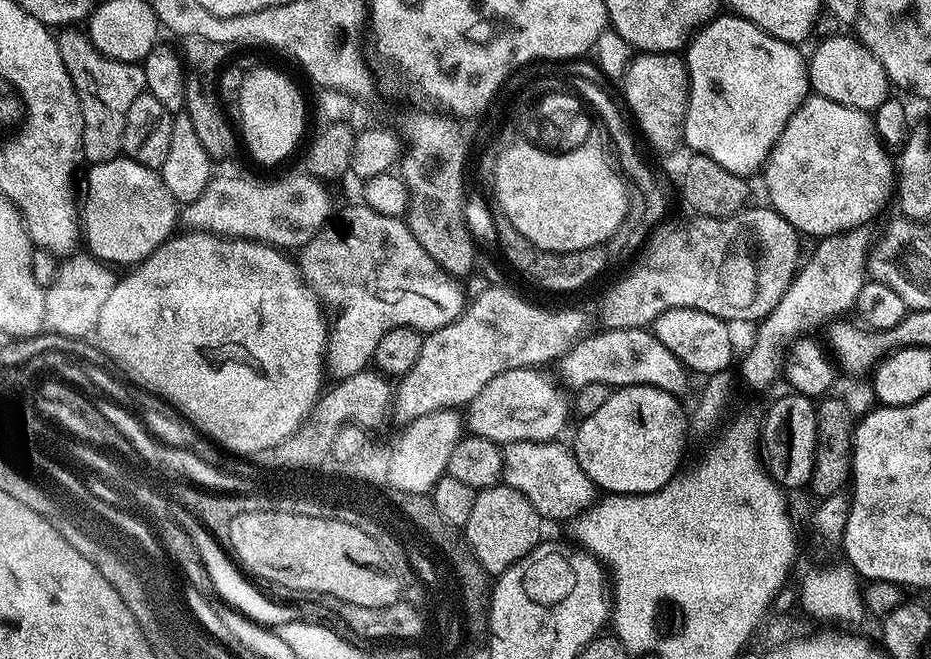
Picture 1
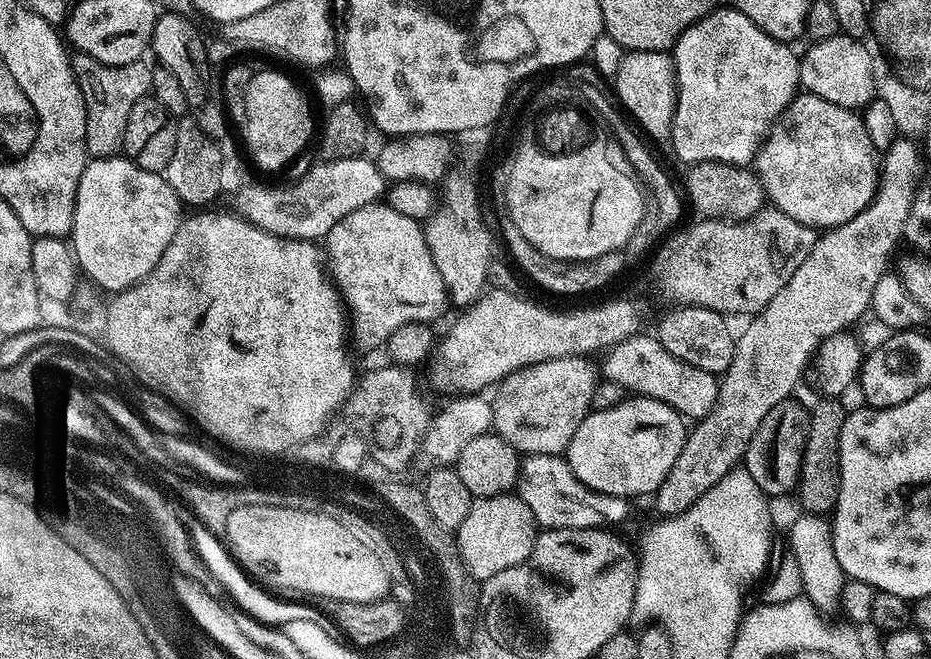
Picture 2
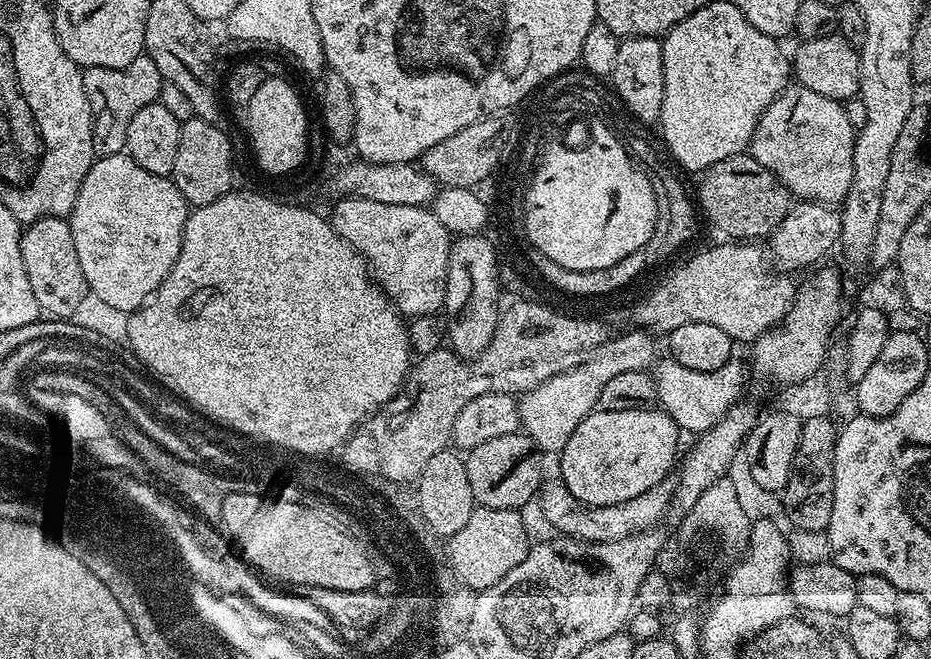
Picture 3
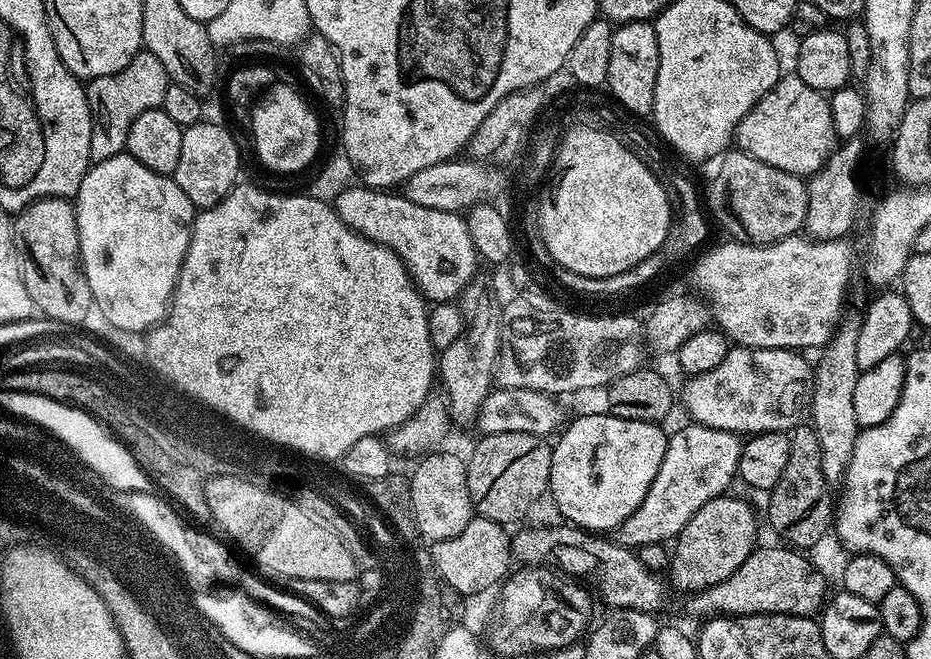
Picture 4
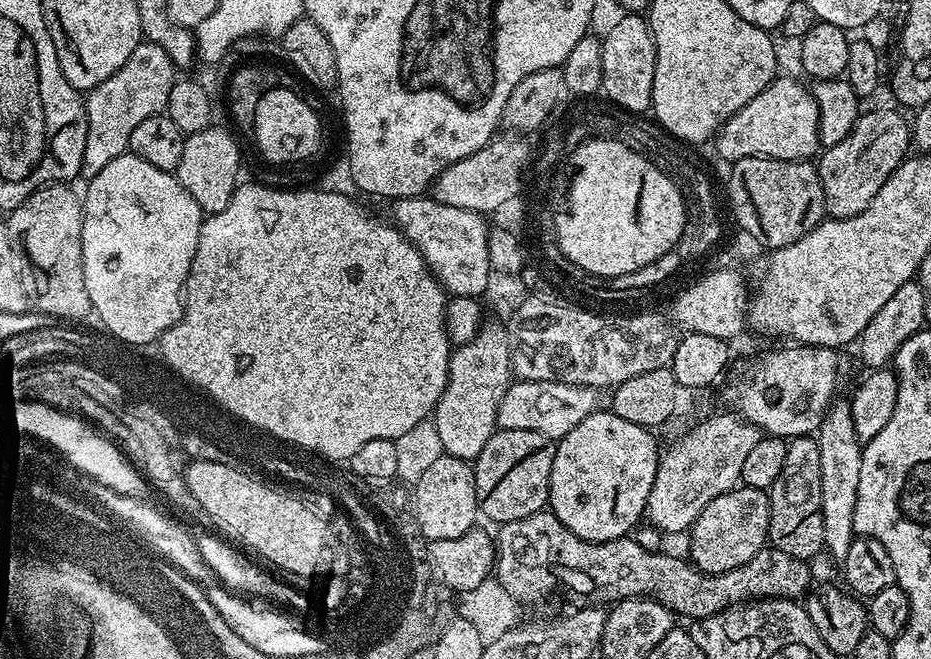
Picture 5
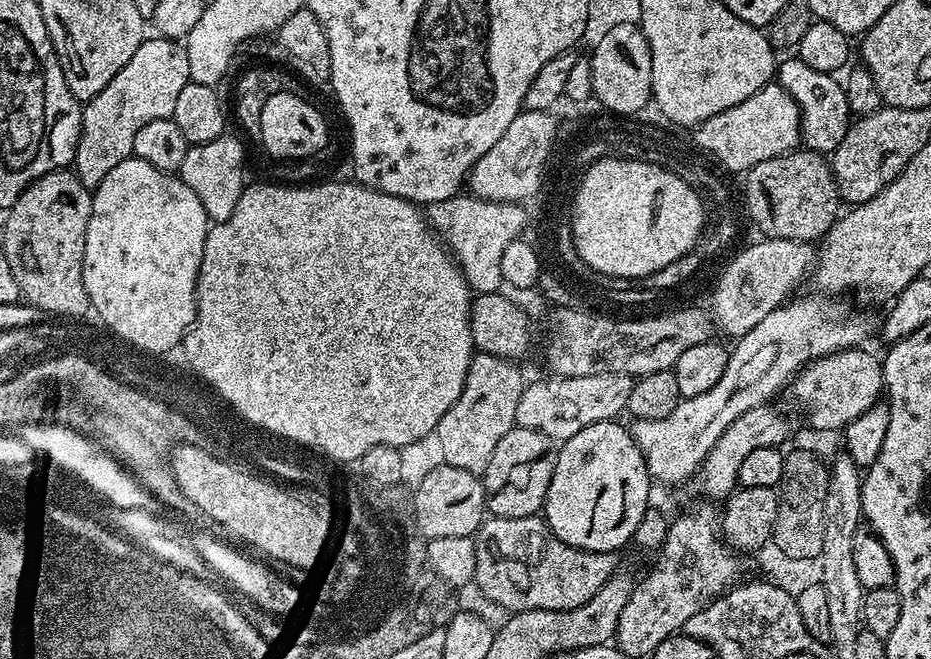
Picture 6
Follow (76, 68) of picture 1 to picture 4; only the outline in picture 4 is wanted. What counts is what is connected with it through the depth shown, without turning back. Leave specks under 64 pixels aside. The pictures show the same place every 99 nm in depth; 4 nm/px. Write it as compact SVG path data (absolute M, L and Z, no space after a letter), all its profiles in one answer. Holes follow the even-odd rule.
M142 50L118 74L102 74L87 81L88 105L92 115L92 133L90 134L90 154L93 161L105 160L121 155L128 147L130 126L138 114L146 110L161 107L166 98L170 79L166 67L162 66L154 54Z

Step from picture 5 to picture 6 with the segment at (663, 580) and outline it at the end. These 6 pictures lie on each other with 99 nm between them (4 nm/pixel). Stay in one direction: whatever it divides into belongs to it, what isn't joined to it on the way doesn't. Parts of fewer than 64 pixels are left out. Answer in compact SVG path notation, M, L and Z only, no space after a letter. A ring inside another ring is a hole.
M539 515L526 518L502 518L492 516L481 523L475 533L476 541L476 573L474 584L479 593L490 603L501 609L508 608L509 613L526 610L554 610L565 612L571 608L582 606L606 586L611 576L617 575L616 552L587 552L581 548L566 546L548 529L547 523Z

